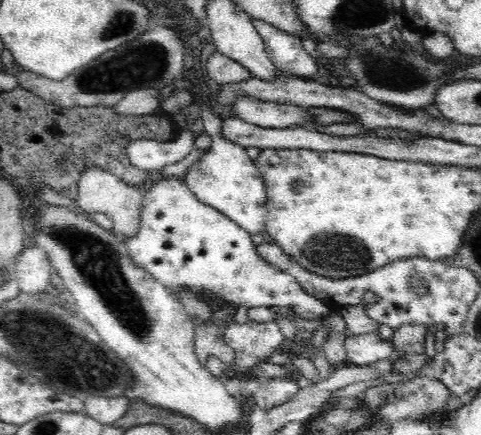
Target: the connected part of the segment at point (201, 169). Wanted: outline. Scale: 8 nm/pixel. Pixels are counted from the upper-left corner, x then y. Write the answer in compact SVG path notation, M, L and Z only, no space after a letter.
M202 107L201 119L206 133L211 137L211 148L187 169L184 182L189 191L201 201L213 207L242 227L255 235L265 230L267 217L267 194L265 182L259 168L249 158L245 147L237 145L221 135L222 121L210 113L209 108Z

